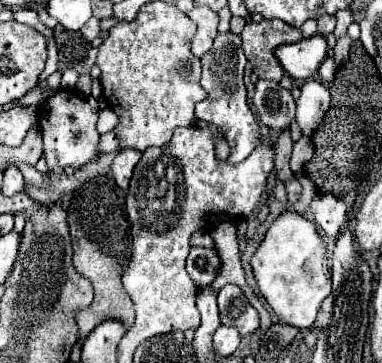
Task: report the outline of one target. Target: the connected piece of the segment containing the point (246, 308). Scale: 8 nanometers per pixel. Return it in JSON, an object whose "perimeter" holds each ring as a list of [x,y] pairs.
{"perimeter":[[[225,285],[217,295],[217,305],[223,325],[237,327],[241,335],[249,335],[259,329],[259,315],[239,285]]]}

